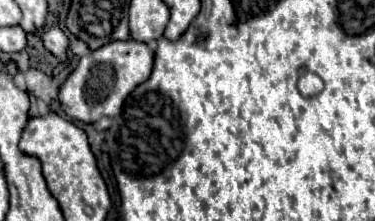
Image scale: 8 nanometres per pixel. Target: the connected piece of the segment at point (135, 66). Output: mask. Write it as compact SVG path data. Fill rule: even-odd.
M127 39L127 41L111 41L89 55L79 59L79 65L67 75L63 85L59 87L61 109L77 121L97 123L101 117L115 117L125 97L143 81L149 79L153 69L153 51L149 45Z

